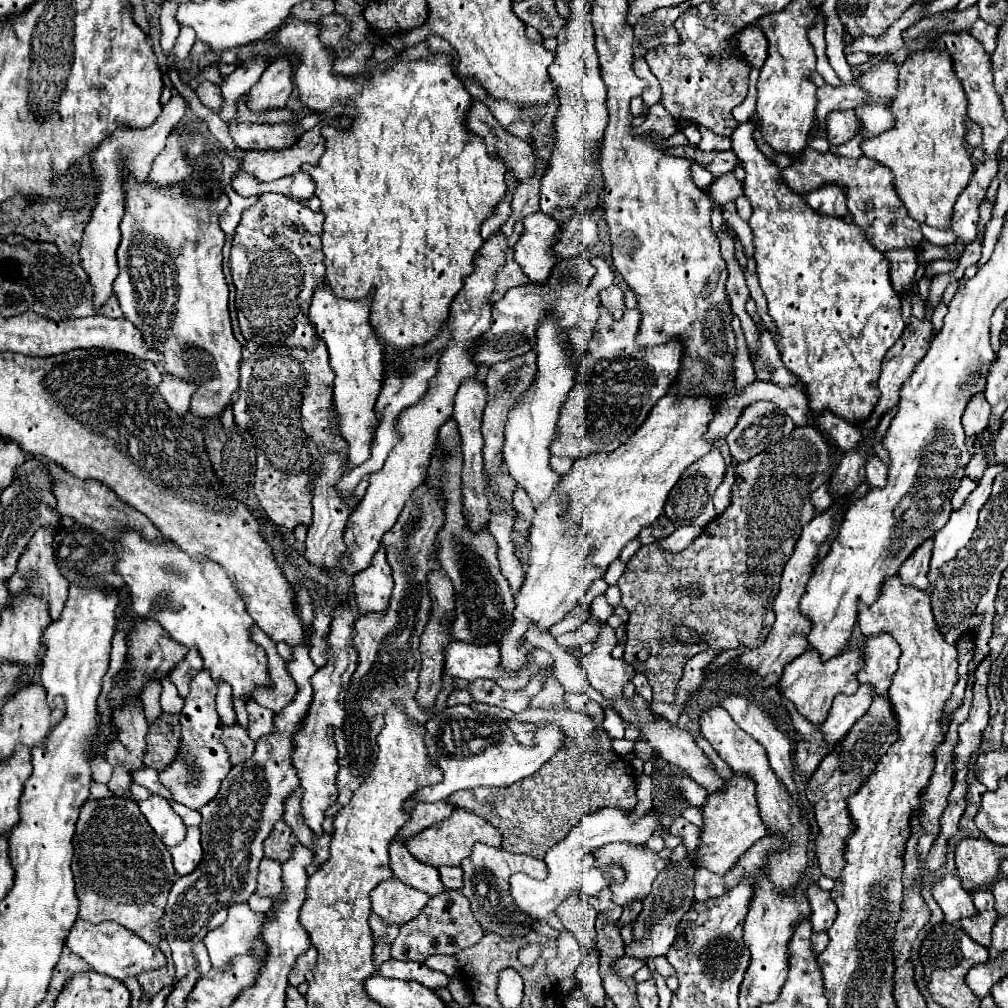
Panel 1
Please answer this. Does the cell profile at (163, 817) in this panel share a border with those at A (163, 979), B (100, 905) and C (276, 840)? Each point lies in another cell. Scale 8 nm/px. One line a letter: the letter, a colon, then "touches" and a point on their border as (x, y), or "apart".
A: apart
B: touches (151, 826)
C: apart

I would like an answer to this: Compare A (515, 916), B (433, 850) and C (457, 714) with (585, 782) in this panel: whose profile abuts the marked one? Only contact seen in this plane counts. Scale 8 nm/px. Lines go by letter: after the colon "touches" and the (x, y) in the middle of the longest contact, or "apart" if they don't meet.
A: touches (522, 853)
B: touches (485, 820)
C: touches (514, 782)

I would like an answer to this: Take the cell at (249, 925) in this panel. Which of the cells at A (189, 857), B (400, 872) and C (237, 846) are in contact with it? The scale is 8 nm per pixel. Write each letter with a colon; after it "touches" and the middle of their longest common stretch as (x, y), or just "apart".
A: apart
B: apart
C: touches (225, 919)

